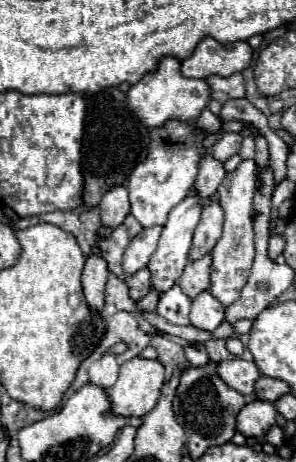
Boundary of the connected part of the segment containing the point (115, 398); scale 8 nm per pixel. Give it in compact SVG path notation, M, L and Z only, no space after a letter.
M132 358L120 366L118 382L108 388L112 412L118 416L144 418L160 398L166 370L158 360Z

